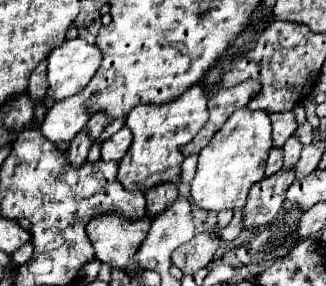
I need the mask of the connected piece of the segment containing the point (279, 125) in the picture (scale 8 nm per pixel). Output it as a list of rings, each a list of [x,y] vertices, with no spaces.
[[[282,112],[282,114],[272,114],[270,116],[272,120],[272,144],[276,148],[282,148],[286,138],[292,136],[292,132],[296,130],[296,120],[294,120],[294,114],[292,112]]]

